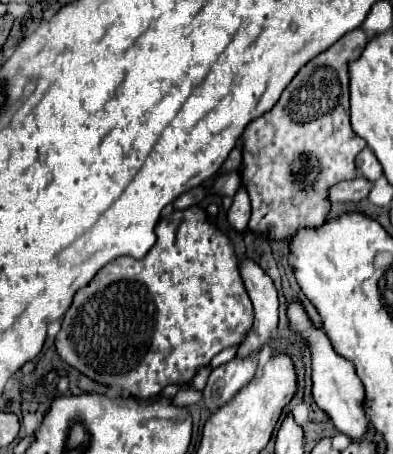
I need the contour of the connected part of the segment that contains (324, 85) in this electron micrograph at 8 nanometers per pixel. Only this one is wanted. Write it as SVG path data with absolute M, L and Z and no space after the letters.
M362 29L346 33L336 45L308 61L278 103L242 133L240 179L252 203L248 229L264 239L290 243L298 229L320 227L330 211L330 187L356 177L354 159L366 141L350 127L348 63L360 57L366 43Z

